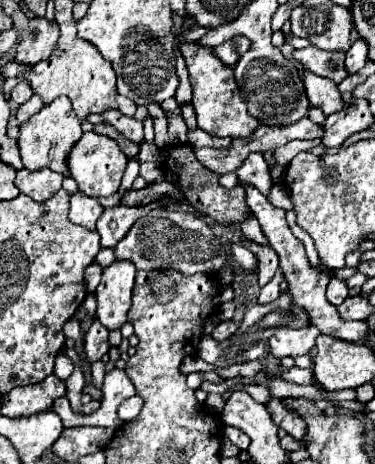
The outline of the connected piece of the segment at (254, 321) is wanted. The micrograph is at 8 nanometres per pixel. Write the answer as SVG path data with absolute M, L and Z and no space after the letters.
M287 292L281 294L281 298L277 298L275 302L271 304L255 304L251 310L247 310L243 322L241 322L241 328L231 336L227 338L225 342L217 342L213 340L209 334L203 336L201 344L199 344L199 358L203 358L205 362L211 362L215 366L233 366L237 362L249 362L249 360L259 360L263 356L265 350L261 350L267 340L273 336L275 328L279 326L291 326L291 328L303 328L307 326L307 314L301 310L301 308L295 308L291 304L291 296Z

